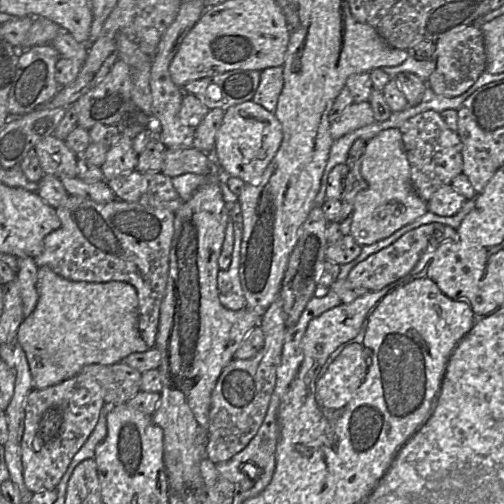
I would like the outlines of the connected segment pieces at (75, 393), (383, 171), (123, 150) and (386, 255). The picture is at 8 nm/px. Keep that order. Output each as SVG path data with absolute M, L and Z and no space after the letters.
M80 373L57 385L29 393L25 403L21 464L24 485L30 492L57 488L73 457L94 430L104 404L98 382Z
M398 128L386 129L366 141L361 175L367 186L355 197L349 234L359 245L368 246L383 240L428 212L427 202L413 189L410 164Z
M121 134L119 140L107 149L106 160L101 166L105 180L136 169L138 154L133 150L132 139Z
M441 223L420 226L407 232L390 246L359 262L349 272L347 281L356 286L364 287L369 291L382 290L386 286L408 275L424 253L434 250L448 240L458 240L458 237L457 229Z

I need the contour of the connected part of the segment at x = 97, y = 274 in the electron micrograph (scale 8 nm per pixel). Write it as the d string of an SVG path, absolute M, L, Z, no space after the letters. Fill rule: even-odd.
M75 195L56 211L61 226L44 238L43 250L34 258L36 265L47 266L71 281L122 281L134 286L139 301L138 329L147 346L153 348L168 281L175 214L119 199L98 203Z

